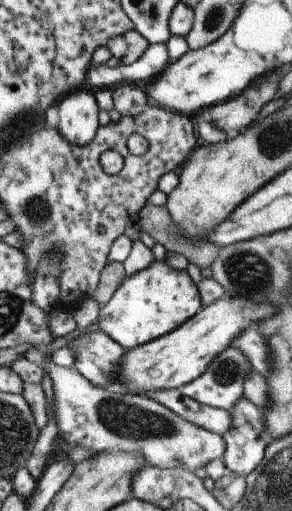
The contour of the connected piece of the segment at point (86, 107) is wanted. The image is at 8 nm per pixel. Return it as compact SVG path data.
M87 87L67 92L57 101L58 123L56 132L72 146L86 146L98 128L99 108L93 96L94 91Z

